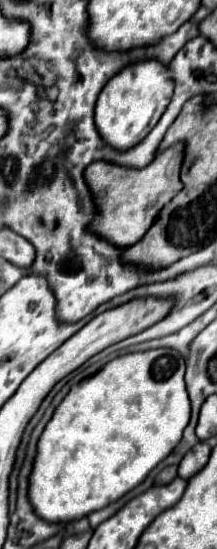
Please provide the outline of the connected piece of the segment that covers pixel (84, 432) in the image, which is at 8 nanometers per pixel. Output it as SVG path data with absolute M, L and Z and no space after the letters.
M163 347L119 355L95 375L73 385L55 409L37 445L37 457L29 477L29 499L37 515L49 523L75 521L87 517L91 511L103 509L137 487L175 449L189 423L191 405L183 377L183 355Z

